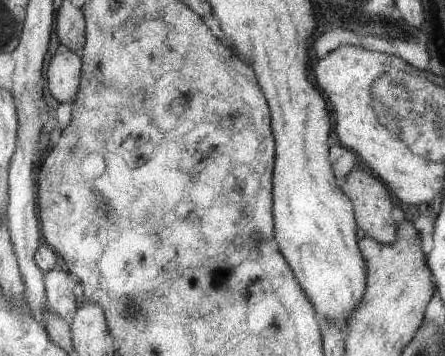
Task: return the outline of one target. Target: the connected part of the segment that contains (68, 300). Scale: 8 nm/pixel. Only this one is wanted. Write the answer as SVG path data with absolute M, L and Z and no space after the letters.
M56 267L50 272L44 273L46 288L46 302L48 309L52 309L60 318L70 324L77 313L76 300L74 300L74 280L70 274Z

